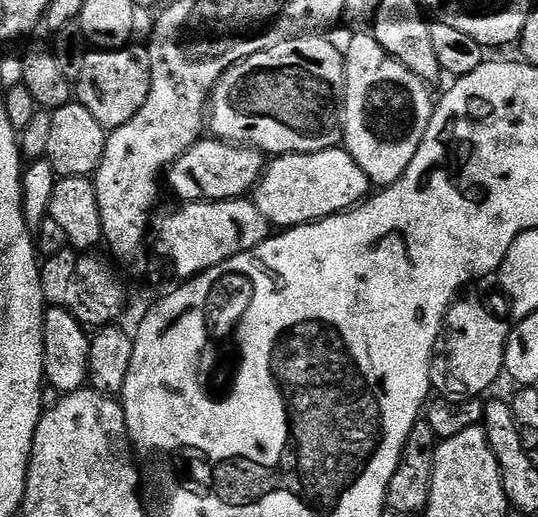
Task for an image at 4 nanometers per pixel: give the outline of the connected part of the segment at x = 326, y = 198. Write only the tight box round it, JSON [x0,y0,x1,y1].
[253,148,373,228]

